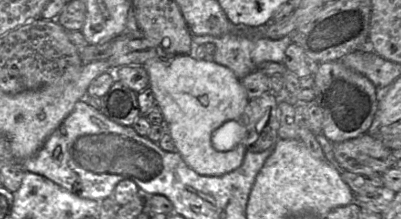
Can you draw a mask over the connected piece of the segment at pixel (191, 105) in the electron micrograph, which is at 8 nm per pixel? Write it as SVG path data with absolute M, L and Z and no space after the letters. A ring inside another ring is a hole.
M191 54L175 55L163 59L151 59L148 60L143 65L143 67L148 73L149 88L153 92L156 104L159 106L163 114L168 133L173 140L176 151L180 154L185 163L196 173L204 176L222 176L237 169L242 164L245 153L247 151L244 143L246 128L243 125L243 115L245 108L249 102L249 98L246 95L245 89L242 86L240 79L236 77L233 71L223 65L216 63L215 61L196 59Z

